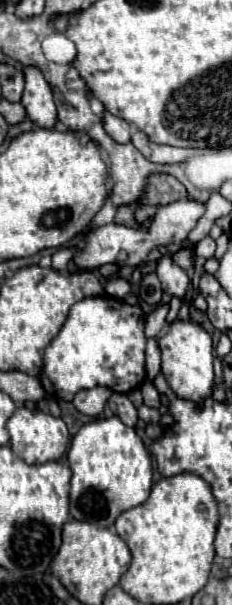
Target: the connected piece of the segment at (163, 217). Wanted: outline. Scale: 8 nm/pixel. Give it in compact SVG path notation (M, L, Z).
M176 200L172 204L166 204L158 208L152 224L148 228L128 228L122 224L106 224L100 228L94 228L88 234L86 246L76 254L74 262L84 270L94 270L104 264L118 264L118 266L138 266L154 248L172 248L182 246L182 242L188 238L190 230L196 226L198 218L204 212L204 204L194 200Z

